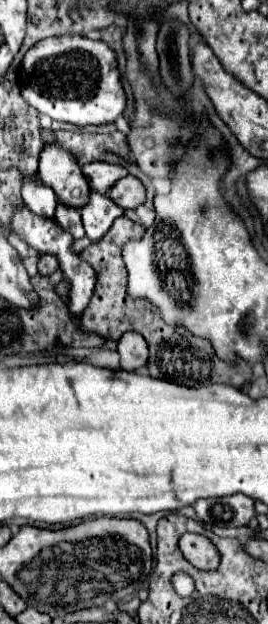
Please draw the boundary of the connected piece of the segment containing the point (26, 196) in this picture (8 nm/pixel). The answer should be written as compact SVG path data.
M37 176L31 180L23 180L21 196L33 214L37 214L41 218L53 218L55 216L55 208L57 208L55 192L51 188L43 186Z

